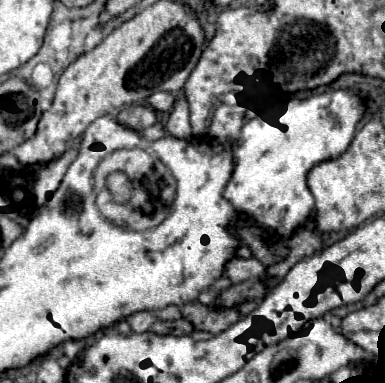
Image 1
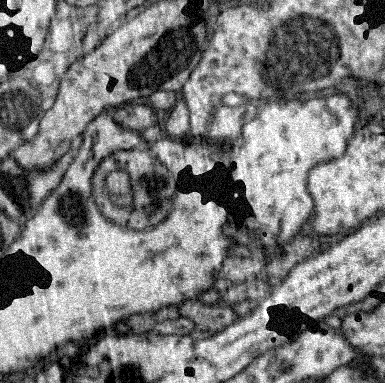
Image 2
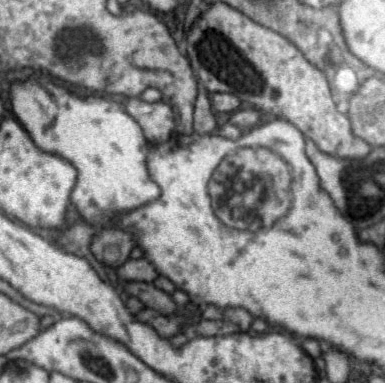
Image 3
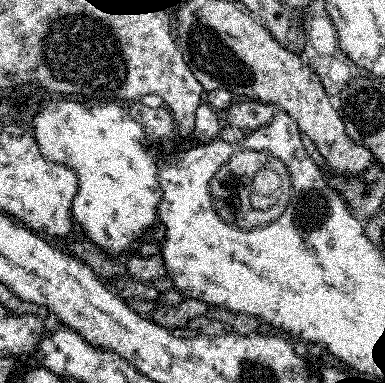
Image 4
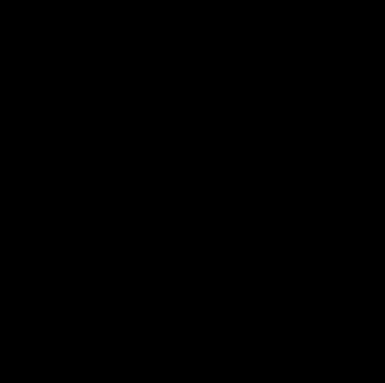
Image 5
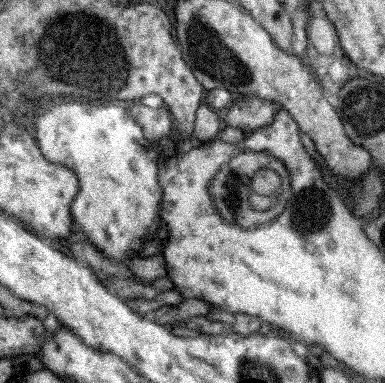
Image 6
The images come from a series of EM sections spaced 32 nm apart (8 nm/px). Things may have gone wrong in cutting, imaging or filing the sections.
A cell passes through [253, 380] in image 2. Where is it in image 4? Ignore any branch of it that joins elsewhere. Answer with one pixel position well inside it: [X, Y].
[104, 373]

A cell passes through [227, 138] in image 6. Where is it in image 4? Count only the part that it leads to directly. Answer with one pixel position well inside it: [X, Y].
[233, 135]

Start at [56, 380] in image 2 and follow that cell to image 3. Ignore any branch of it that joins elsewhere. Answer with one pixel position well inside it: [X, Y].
[338, 363]

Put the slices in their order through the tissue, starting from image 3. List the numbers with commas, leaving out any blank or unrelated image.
3, 1, 2, 4, 6

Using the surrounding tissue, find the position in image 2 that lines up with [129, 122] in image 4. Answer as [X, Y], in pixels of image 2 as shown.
[255, 122]

